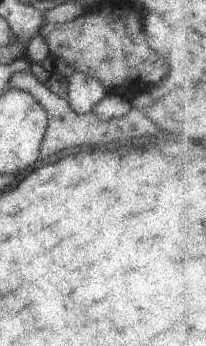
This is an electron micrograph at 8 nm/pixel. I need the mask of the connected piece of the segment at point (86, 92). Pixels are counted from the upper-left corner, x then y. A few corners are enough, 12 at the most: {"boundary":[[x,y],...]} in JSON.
{"boundary":[[48,53],[40,62],[67,81],[69,107],[91,112],[103,84]]}

